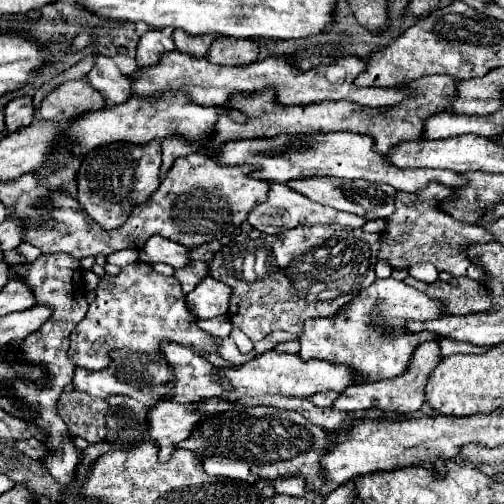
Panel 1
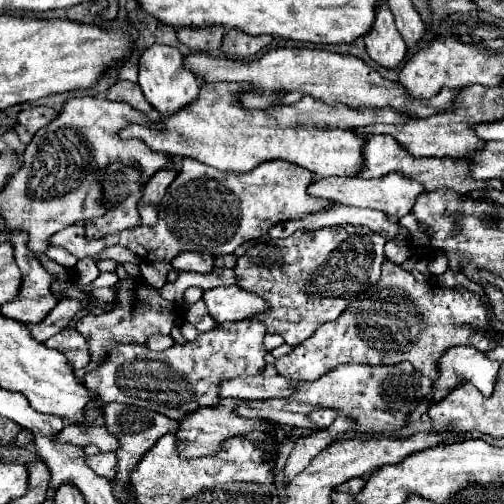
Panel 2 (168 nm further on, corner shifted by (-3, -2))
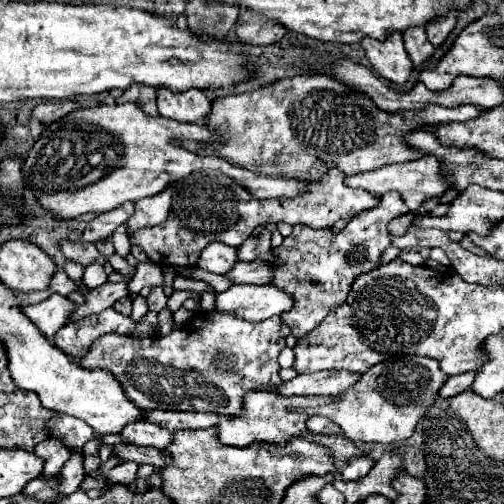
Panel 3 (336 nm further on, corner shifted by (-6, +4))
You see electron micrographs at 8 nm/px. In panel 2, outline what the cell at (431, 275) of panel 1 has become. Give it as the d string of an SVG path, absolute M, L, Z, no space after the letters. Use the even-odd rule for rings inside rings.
M443 254L435 256L435 258L429 262L429 274L433 274L433 276L443 274L445 270L447 270L447 258L445 258Z

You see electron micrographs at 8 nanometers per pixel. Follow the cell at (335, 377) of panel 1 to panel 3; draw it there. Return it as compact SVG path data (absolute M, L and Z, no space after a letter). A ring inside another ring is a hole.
M420 356L418 364L418 358L387 359L362 374L358 384L342 394L342 400L306 412L330 418L344 430L344 434L352 442L400 442L412 436L418 420L434 404L434 400L438 398L438 390L444 386L446 380L448 376L442 374L438 360Z

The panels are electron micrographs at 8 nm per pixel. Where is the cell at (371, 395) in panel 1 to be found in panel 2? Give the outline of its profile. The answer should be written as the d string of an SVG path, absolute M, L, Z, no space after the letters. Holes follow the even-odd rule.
M451 346L437 362L439 378L433 382L431 402L439 402L439 398L447 396L447 392L463 380L473 382L483 396L491 396L499 366L501 362L485 358L485 354L473 346Z

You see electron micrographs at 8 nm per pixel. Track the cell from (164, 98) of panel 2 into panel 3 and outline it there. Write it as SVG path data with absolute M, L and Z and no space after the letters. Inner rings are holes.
M158 88L158 112L164 118L178 122L202 122L210 114L210 100L202 90L186 90L172 94L166 88Z

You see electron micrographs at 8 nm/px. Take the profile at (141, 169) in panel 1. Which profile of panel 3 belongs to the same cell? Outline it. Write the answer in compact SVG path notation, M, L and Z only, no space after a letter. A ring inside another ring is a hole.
M126 202L126 204L118 206L116 210L106 212L106 214L98 214L98 216L86 226L86 230L84 230L84 234L82 234L82 240L96 244L96 242L100 242L100 240L110 238L112 232L114 232L120 224L128 222L128 218L130 218L132 214L134 214L134 204L132 204L132 202Z

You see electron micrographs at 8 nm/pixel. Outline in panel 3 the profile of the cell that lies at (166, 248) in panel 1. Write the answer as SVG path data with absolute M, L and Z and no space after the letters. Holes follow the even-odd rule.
M214 242L202 250L198 266L208 272L214 272L214 274L228 274L230 268L238 260L236 254L238 254L238 248L230 248L228 244Z

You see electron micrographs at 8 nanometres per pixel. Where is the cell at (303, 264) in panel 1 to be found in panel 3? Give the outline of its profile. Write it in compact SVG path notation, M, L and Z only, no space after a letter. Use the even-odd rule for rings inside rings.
M390 192L382 196L378 208L354 216L340 234L332 234L330 230L312 230L304 226L298 234L284 238L280 248L272 250L274 256L280 260L278 264L272 264L272 284L294 296L294 308L282 314L282 320L292 328L292 334L296 338L302 338L306 332L314 330L326 314L330 314L338 304L346 300L356 276L370 272L376 266L382 250L390 246L390 238L386 238L388 222L408 212L410 210L406 208L406 204L402 204L398 192Z

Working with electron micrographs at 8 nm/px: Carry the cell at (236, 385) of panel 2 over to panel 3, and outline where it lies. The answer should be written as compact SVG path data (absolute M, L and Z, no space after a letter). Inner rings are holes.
M322 370L314 374L300 374L290 382L284 382L280 390L276 390L282 396L314 396L314 394L342 394L346 388L352 388L360 380L360 374L346 372L346 370Z

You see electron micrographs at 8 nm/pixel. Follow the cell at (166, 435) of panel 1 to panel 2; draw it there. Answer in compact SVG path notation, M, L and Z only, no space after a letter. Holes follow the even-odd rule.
M221 398L219 406L211 406L205 410L195 410L191 414L187 414L187 418L183 418L179 422L179 430L175 430L177 436L177 450L181 458L195 458L195 456L207 456L215 450L219 450L221 442L231 438L231 436L239 436L239 434L247 434L253 430L261 430L261 432L269 432L267 424L261 420L249 420L249 418L241 418L237 416L233 410L237 408L239 400L231 400L231 398Z

